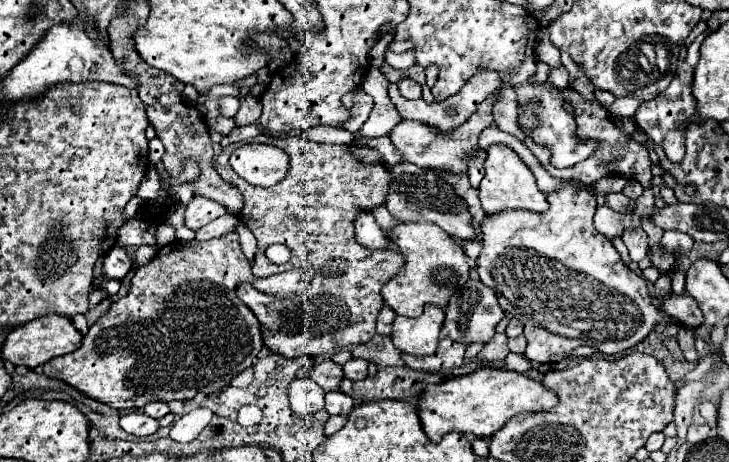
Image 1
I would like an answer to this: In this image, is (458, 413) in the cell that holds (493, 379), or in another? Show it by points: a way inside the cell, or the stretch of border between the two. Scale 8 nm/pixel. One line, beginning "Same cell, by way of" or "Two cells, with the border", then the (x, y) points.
Same cell, by way of (477, 399)

